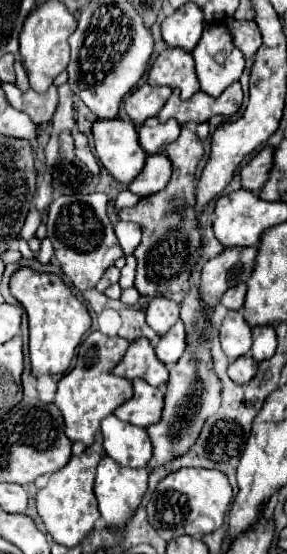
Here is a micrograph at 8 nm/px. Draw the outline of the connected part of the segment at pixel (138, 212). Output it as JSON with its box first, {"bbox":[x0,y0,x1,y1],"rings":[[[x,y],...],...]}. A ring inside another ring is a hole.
{"bbox":[119,126,203,296],"rings":[[[183,126],[181,136],[167,146],[165,154],[173,164],[173,176],[169,184],[157,194],[143,198],[137,206],[123,208],[119,212],[121,220],[137,222],[143,230],[143,240],[133,252],[137,260],[135,288],[139,290],[141,296],[155,296],[155,294],[171,296],[181,292],[189,280],[193,266],[199,260],[197,248],[201,246],[201,232],[195,230],[193,206],[195,206],[195,170],[199,160],[203,158],[203,144],[189,126]]]}

